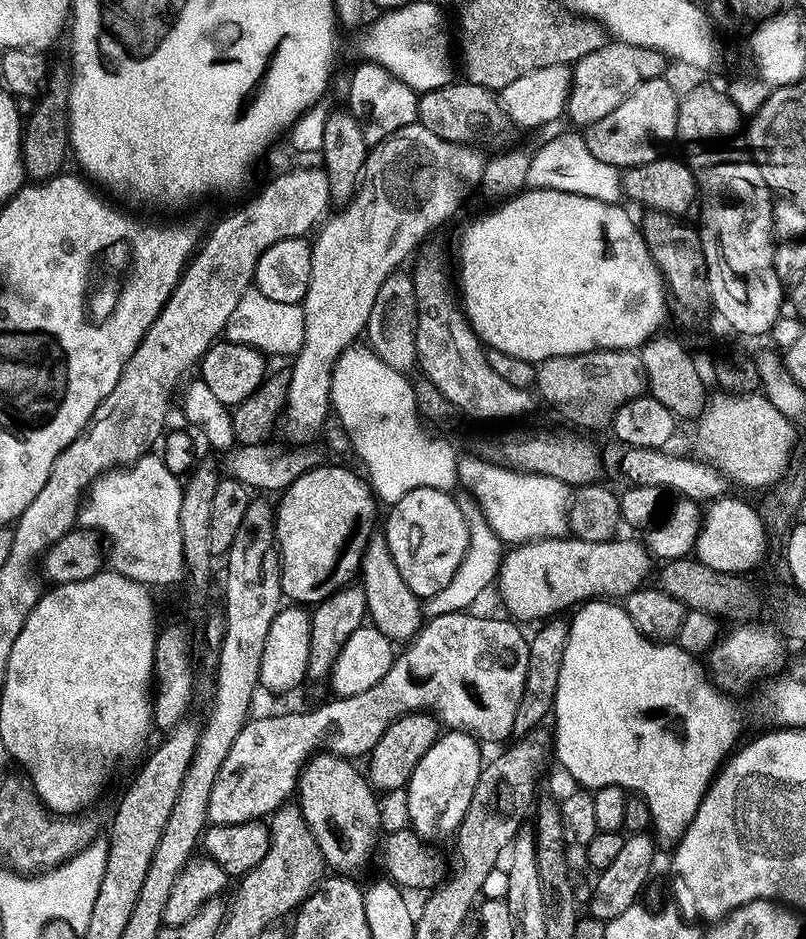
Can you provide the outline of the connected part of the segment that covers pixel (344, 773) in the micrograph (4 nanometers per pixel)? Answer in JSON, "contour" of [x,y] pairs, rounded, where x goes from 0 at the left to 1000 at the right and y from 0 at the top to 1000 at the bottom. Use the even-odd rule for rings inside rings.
{"contour":[[[398,800],[382,809],[372,821],[370,834],[370,855],[377,873],[382,876],[382,883],[390,888],[390,892],[397,902],[397,908],[402,911],[403,921],[417,931],[442,931],[445,924],[457,920],[457,911],[468,906],[474,895],[471,886],[471,856],[468,845],[457,833],[455,825],[440,818],[442,814],[435,808],[416,805],[408,801]]]}

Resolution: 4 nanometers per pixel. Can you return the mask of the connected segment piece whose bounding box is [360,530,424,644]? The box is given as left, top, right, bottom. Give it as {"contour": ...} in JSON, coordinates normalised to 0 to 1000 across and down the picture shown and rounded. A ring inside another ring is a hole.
{"contour":[[[463,565],[462,570],[457,572],[447,613],[447,624],[452,628],[460,666],[489,686],[507,685],[519,675],[526,663],[526,650],[522,638],[504,624],[502,617],[495,610],[475,565]]]}

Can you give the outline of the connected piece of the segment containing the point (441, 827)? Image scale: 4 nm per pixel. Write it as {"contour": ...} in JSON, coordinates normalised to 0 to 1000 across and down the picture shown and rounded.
{"contour":[[[556,777],[541,785],[538,794],[524,803],[524,812],[514,816],[514,824],[506,831],[504,845],[506,843],[506,873],[512,886],[531,897],[546,895],[550,890],[560,891],[574,874],[579,860],[583,858],[584,850],[593,835],[594,824],[598,819],[596,809],[596,797],[592,785],[583,780]]]}

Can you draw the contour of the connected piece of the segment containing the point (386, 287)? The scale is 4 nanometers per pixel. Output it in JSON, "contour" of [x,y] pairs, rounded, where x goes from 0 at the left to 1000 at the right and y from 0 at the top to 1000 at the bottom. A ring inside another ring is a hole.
{"contour":[[[493,288],[481,293],[469,305],[469,313],[464,324],[459,326],[459,334],[454,353],[457,353],[455,370],[462,373],[481,392],[493,396],[505,397],[505,392],[515,393],[516,381],[516,343],[519,340],[516,308],[512,305],[512,295]]]}

